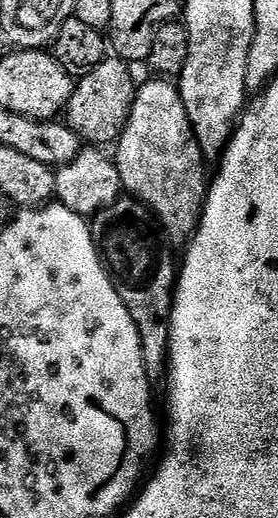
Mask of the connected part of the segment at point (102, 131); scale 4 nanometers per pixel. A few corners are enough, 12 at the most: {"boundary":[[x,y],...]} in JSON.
{"boundary":[[107,57],[76,80],[64,114],[97,145],[120,139],[135,94]]}

